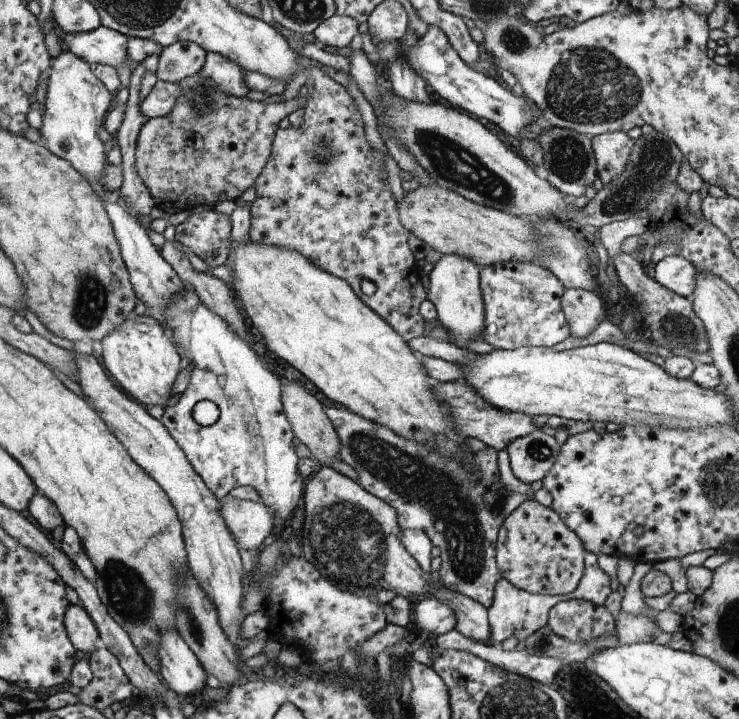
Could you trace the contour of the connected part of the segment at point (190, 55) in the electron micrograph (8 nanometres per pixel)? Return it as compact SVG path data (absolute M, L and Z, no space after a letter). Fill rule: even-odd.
M195 42L174 43L159 54L155 75L164 82L176 83L199 73L206 58L207 51Z

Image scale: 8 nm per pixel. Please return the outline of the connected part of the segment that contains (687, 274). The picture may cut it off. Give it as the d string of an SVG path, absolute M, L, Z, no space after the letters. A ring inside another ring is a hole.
M680 255L666 256L652 266L654 280L680 296L691 298L696 268Z

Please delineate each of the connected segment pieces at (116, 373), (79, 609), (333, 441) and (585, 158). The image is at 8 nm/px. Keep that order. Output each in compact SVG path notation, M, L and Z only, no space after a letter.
M148 314L134 315L125 321L118 331L101 340L101 359L108 372L122 388L140 404L166 407L170 400L172 384L182 366L174 344L166 338L162 325Z
M83 605L68 606L63 623L77 651L91 654L100 646L98 629Z
M286 382L283 392L284 412L288 415L288 420L292 423L298 442L303 442L308 446L311 456L320 462L321 466L328 465L334 461L340 460L341 440L335 425L330 422L324 407L310 392L306 392L302 386L297 383Z
M550 126L544 130L536 140L540 143L544 153L544 168L547 179L557 188L563 191L568 198L581 197L590 184L594 184L596 176L596 164L592 154L592 142L590 137L562 127Z

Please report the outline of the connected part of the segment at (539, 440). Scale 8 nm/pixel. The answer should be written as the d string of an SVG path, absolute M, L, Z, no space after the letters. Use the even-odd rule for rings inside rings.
M538 429L516 439L505 449L516 478L531 484L535 480L543 480L557 459L560 447L561 444L557 443L555 435Z

